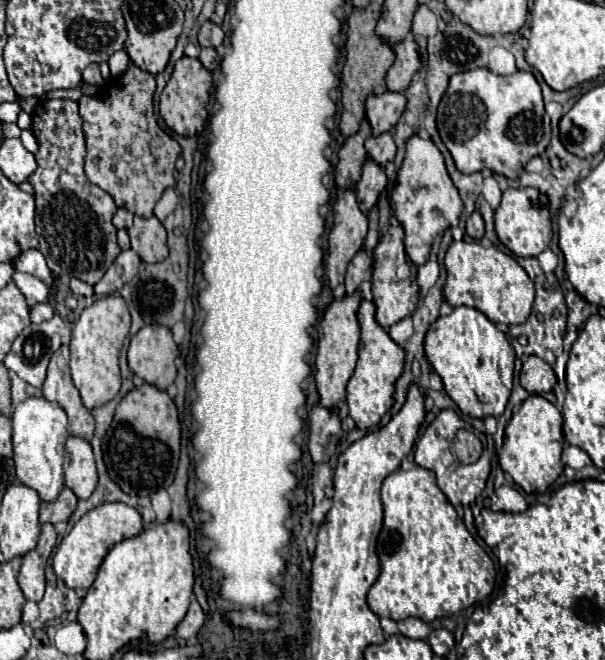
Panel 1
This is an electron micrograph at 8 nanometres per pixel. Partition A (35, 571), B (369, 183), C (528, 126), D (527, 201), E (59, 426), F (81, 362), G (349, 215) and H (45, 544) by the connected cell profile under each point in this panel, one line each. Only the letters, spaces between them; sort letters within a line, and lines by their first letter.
A H
B
C
D
E
F
G

